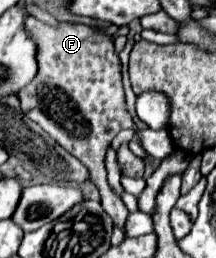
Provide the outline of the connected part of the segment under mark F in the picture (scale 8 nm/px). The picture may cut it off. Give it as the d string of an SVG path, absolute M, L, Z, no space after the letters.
M34 16L26 18L26 32L36 44L36 60L38 60L38 72L34 80L18 92L22 112L34 120L42 130L48 132L50 138L54 138L64 150L74 154L78 160L82 160L90 168L92 182L98 186L102 194L102 208L108 212L108 216L114 220L114 226L124 232L128 208L124 202L110 190L106 182L106 168L104 168L104 156L106 148L114 140L114 136L122 128L134 128L134 122L130 114L126 112L124 102L124 90L122 90L122 76L120 76L120 58L114 52L114 44L110 36L104 36L100 32L94 32L92 28L84 24L72 24L72 22L58 22L58 26L50 26Z

